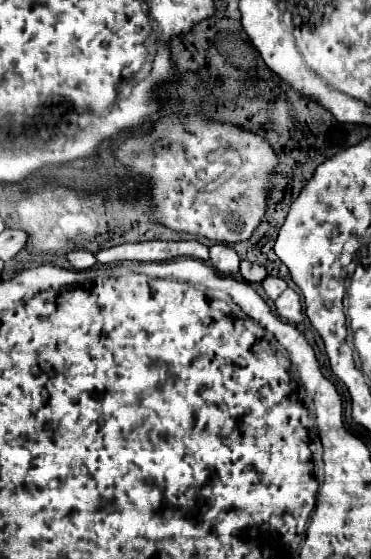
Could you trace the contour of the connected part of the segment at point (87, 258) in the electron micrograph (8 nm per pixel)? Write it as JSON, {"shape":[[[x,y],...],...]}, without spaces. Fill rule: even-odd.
{"shape":[[[71,251],[71,253],[67,253],[67,259],[69,259],[71,267],[77,269],[77,271],[91,269],[97,263],[95,257],[93,257],[93,253],[89,253],[89,251]]]}

